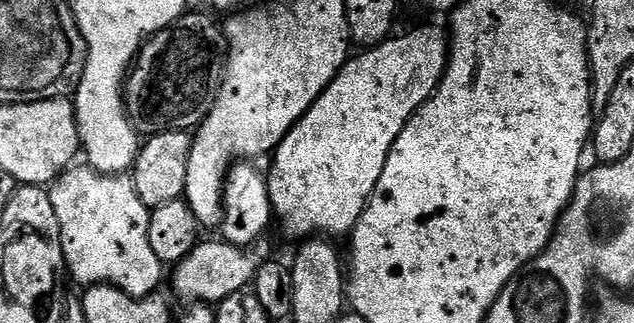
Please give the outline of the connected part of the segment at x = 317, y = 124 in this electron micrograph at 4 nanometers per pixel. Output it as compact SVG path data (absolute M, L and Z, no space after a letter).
M415 27L408 35L397 35L364 50L364 55L356 59L355 56L348 58L335 80L321 92L319 100L279 142L279 163L272 165L265 178L274 218L289 238L303 241L308 237L350 236L371 199L373 189L377 189L377 181L381 181L381 169L385 169L393 141L397 141L415 110L439 88L447 68L448 32L439 27Z

